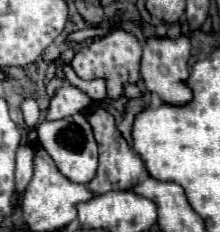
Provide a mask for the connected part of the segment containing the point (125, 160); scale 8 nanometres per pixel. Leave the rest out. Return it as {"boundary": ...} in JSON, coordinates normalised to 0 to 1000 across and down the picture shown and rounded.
{"boundary":[[[423,435],[414,478],[395,487],[395,522],[423,547],[432,573],[432,608],[450,625],[450,728],[441,754],[423,763],[423,780],[405,780],[405,815],[423,832],[486,832],[486,823],[523,823],[523,815],[586,815],[605,797],[632,789],[641,754],[650,754],[650,694],[623,659],[605,659],[605,642],[577,625],[577,608],[559,599],[559,582],[532,556],[532,530],[514,513],[514,496],[468,461],[459,435]]]}

